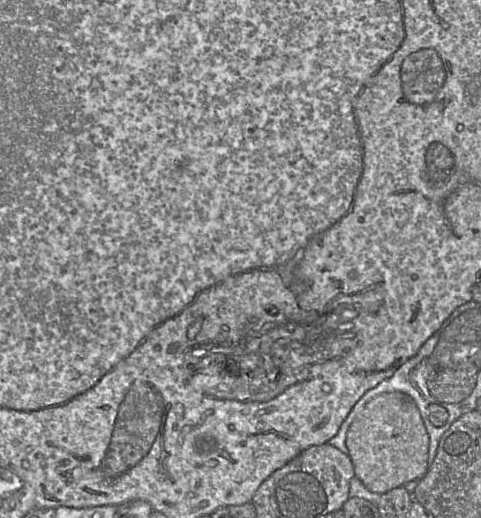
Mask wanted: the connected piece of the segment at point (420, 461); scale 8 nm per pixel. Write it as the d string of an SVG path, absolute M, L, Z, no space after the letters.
M381 392L369 400L348 429L346 446L354 467L355 477L373 493L385 494L407 482L421 480L428 471L429 435L416 403L409 395L402 392Z

